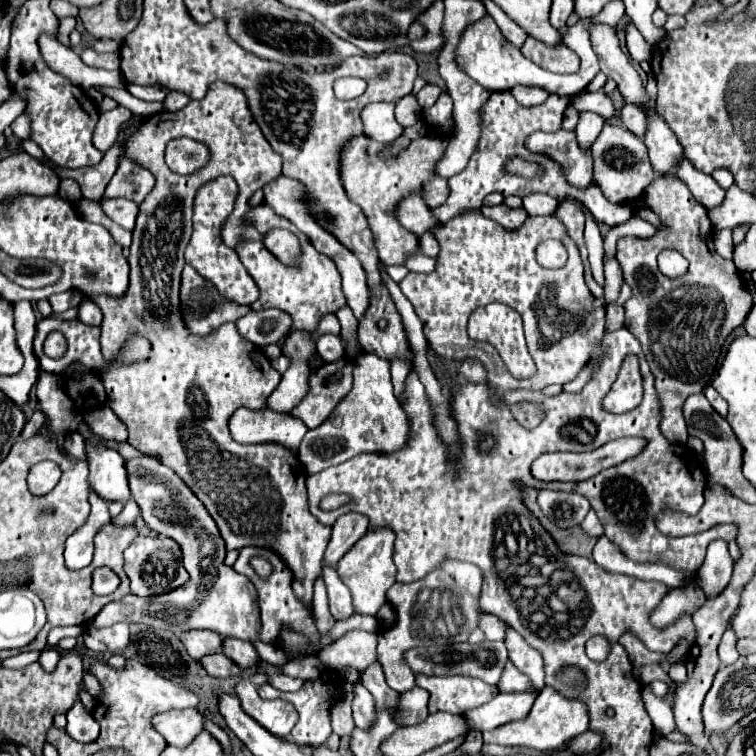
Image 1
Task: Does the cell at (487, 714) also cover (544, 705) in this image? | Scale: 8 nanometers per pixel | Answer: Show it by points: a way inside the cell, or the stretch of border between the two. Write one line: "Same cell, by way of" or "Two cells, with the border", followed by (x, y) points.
Two cells, with the border (482, 730), (495, 729), (509, 722), (524, 720), (535, 703), (537, 692)

